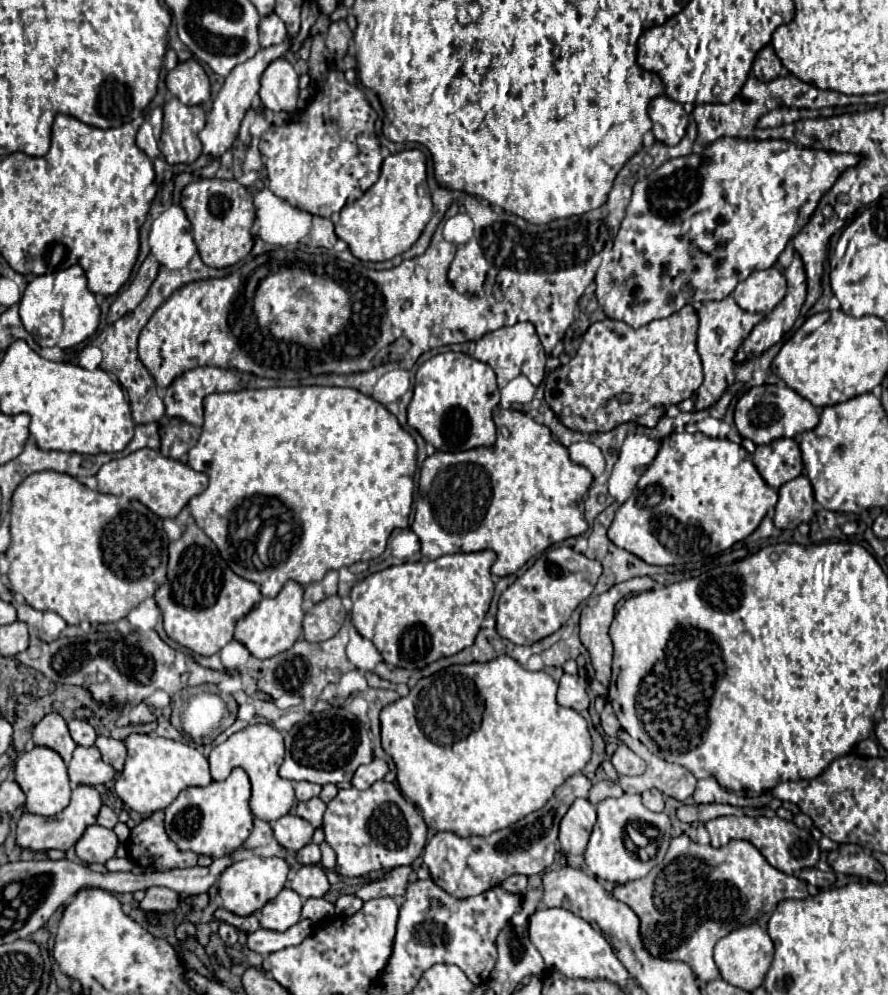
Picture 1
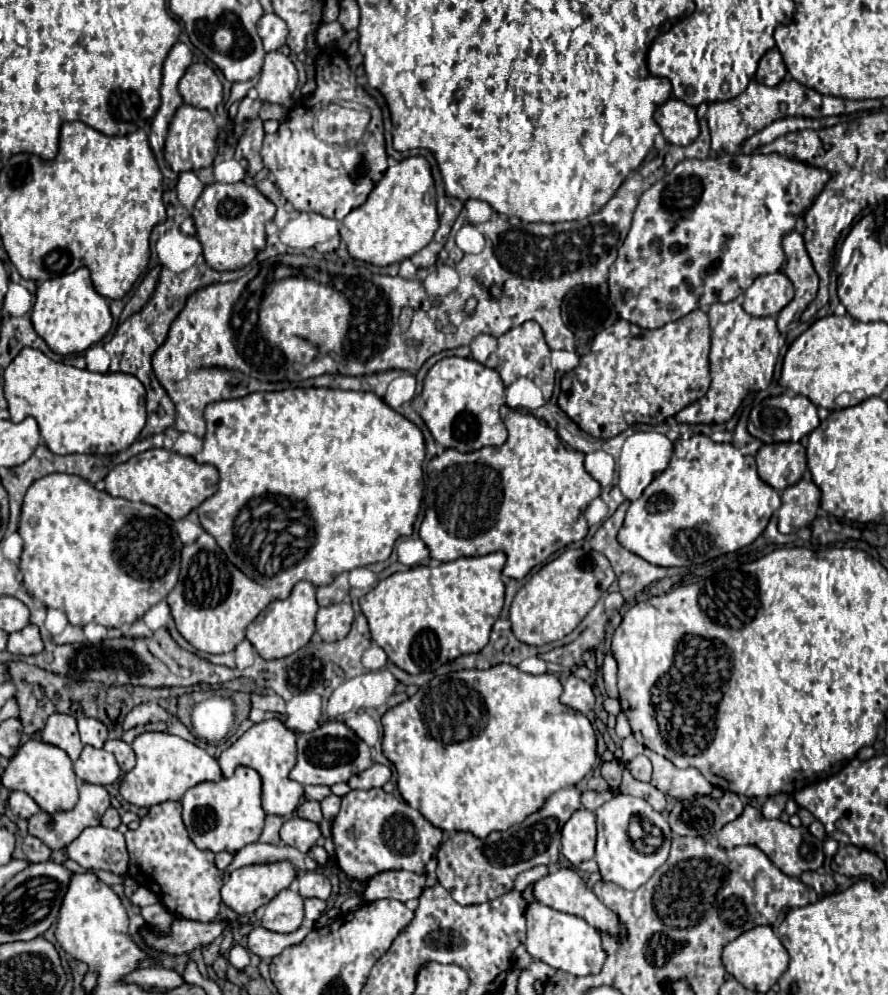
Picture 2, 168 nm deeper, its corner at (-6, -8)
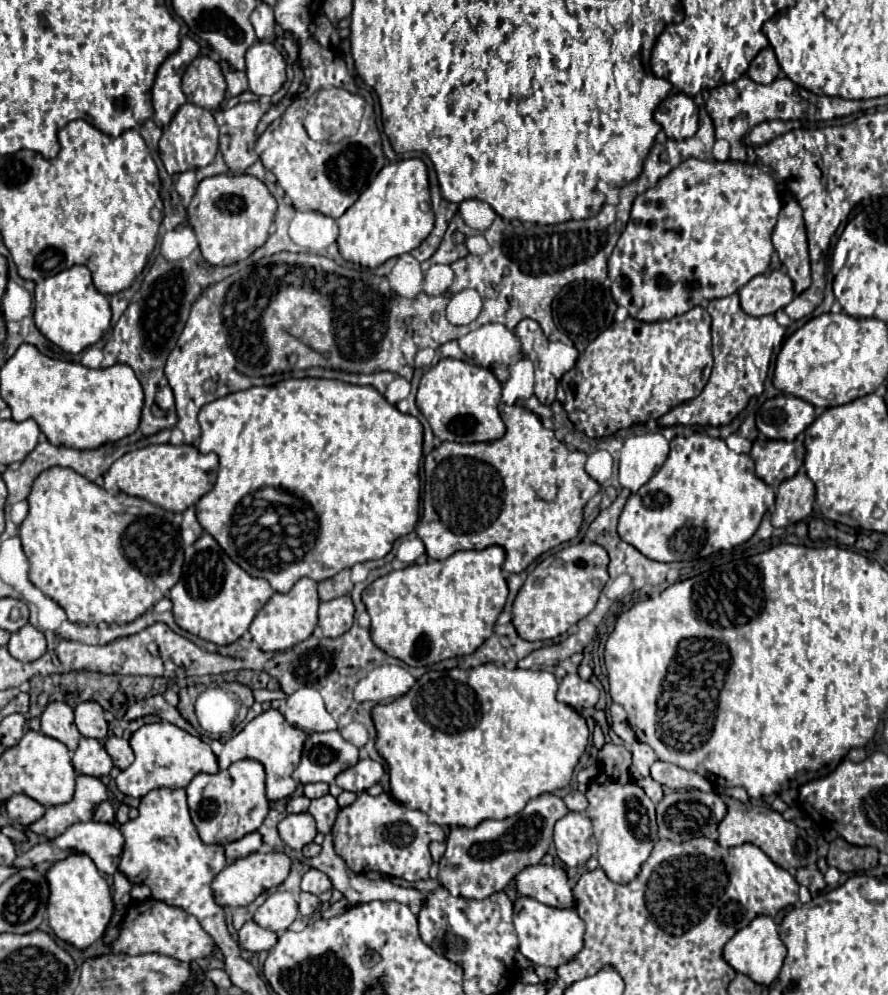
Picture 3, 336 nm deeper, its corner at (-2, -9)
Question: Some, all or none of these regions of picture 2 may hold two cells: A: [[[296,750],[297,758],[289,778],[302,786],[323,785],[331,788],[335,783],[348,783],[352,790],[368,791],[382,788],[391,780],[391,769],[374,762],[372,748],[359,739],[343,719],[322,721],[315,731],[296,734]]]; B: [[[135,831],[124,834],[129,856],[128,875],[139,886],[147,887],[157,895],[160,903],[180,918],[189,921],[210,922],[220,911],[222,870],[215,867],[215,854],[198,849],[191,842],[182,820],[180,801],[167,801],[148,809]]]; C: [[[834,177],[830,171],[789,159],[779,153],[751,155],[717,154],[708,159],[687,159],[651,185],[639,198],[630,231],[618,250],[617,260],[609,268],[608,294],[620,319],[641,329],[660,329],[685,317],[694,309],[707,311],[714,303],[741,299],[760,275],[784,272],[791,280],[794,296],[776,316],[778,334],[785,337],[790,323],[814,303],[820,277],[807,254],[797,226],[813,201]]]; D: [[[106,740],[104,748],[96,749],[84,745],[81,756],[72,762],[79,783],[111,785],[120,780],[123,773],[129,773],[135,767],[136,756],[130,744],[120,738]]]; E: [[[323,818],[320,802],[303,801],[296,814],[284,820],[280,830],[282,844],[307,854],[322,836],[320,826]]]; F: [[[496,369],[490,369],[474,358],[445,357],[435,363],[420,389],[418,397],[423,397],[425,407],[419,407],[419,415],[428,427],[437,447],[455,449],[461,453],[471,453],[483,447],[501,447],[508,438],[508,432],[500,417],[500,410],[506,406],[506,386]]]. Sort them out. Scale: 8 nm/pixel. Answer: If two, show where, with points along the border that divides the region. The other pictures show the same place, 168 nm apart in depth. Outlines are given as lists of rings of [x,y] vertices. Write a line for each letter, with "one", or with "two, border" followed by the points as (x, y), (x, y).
A: two, border (373, 761), (368, 767), (353, 774), (348, 779), (348, 782)
B: one
C: two, border (797, 229), (792, 230), (782, 239), (782, 248), (785, 255), (782, 270)
D: two, border (103, 749), (114, 756), (119, 768), (123, 772)
E: two, border (295, 815), (308, 820), (320, 825)
F: one

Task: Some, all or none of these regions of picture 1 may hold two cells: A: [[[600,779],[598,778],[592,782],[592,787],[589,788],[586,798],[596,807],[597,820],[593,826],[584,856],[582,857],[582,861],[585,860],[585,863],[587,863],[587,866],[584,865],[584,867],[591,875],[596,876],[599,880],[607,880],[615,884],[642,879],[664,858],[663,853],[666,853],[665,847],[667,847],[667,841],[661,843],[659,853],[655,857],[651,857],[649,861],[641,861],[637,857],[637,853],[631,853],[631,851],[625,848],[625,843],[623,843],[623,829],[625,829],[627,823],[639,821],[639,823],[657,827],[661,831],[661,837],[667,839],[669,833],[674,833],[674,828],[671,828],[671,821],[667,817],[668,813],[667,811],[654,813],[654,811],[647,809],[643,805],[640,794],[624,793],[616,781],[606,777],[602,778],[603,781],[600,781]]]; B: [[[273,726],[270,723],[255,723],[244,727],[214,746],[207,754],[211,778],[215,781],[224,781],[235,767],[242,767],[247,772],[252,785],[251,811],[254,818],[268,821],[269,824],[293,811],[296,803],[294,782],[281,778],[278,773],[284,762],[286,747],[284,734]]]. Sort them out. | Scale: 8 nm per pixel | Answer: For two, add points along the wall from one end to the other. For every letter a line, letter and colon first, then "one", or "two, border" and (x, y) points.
A: two, border (623, 794), (616, 797), (603, 798), (595, 805)
B: one

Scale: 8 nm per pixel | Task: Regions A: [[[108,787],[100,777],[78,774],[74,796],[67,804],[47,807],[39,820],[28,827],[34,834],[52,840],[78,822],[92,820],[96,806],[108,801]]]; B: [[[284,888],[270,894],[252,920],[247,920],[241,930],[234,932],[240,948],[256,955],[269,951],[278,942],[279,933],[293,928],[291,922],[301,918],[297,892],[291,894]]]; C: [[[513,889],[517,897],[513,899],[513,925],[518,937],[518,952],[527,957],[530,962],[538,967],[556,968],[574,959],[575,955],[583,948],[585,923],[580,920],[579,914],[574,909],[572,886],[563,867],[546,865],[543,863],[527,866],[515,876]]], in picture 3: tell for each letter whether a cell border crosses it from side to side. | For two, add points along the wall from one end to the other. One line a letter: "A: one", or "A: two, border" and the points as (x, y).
A: one
B: two, border (252, 918), (261, 926), (278, 934)
C: two, border (517, 895), (529, 895), (555, 907), (573, 908)

